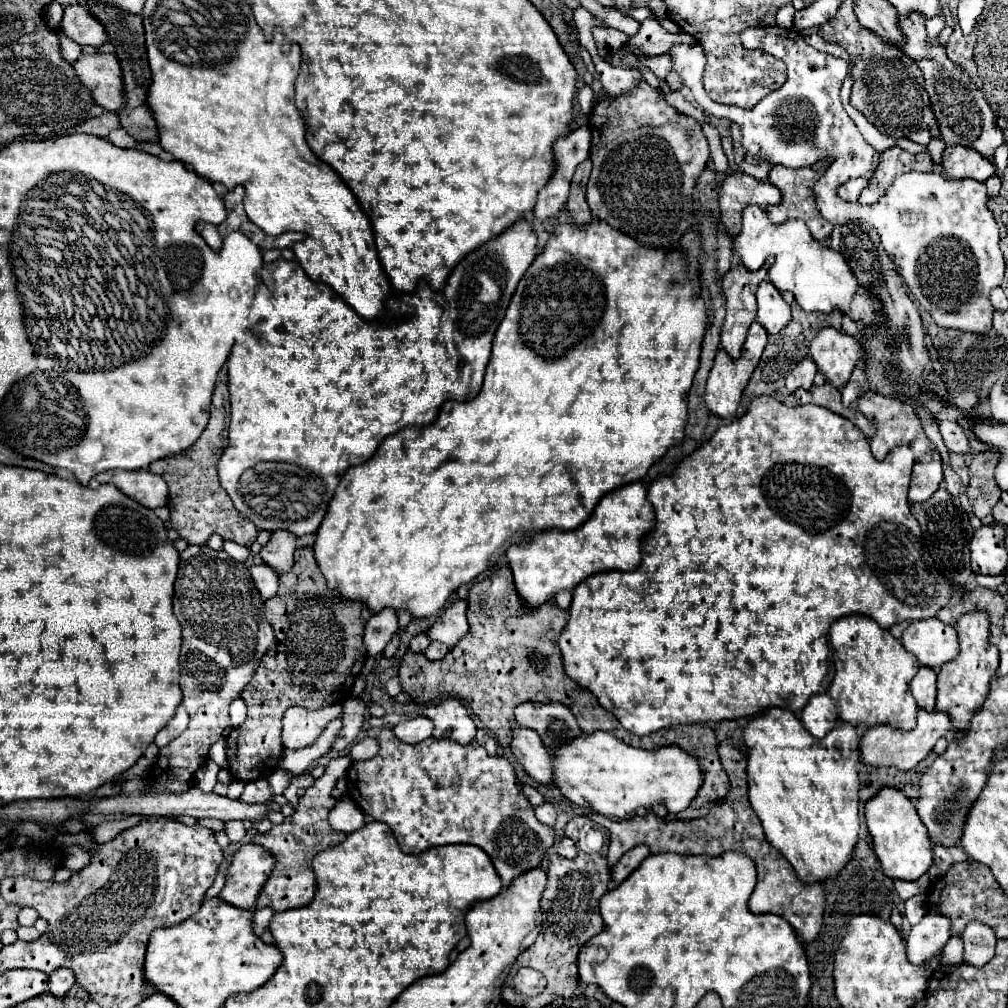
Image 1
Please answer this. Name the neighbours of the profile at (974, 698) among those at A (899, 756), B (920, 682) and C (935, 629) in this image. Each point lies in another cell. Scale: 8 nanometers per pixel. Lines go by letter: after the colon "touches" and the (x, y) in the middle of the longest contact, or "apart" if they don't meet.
A: touches (949, 716)
B: touches (936, 689)
C: touches (959, 647)

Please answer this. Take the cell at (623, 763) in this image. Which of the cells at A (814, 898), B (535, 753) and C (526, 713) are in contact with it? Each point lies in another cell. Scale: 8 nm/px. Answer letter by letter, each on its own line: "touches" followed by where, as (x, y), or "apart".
A: touches (599, 813)
B: touches (553, 769)
C: touches (566, 742)

